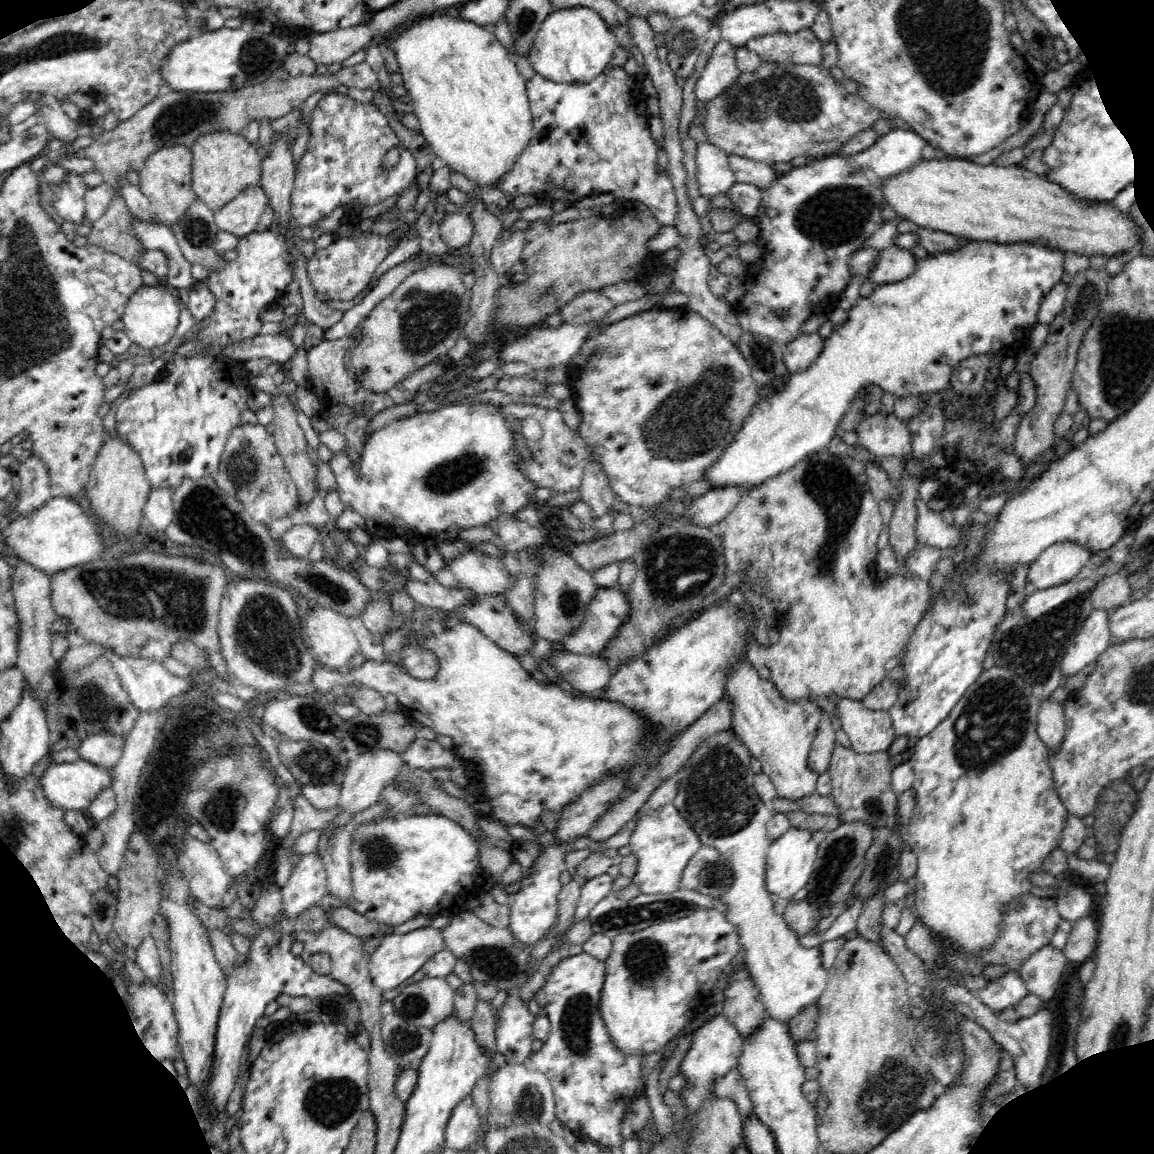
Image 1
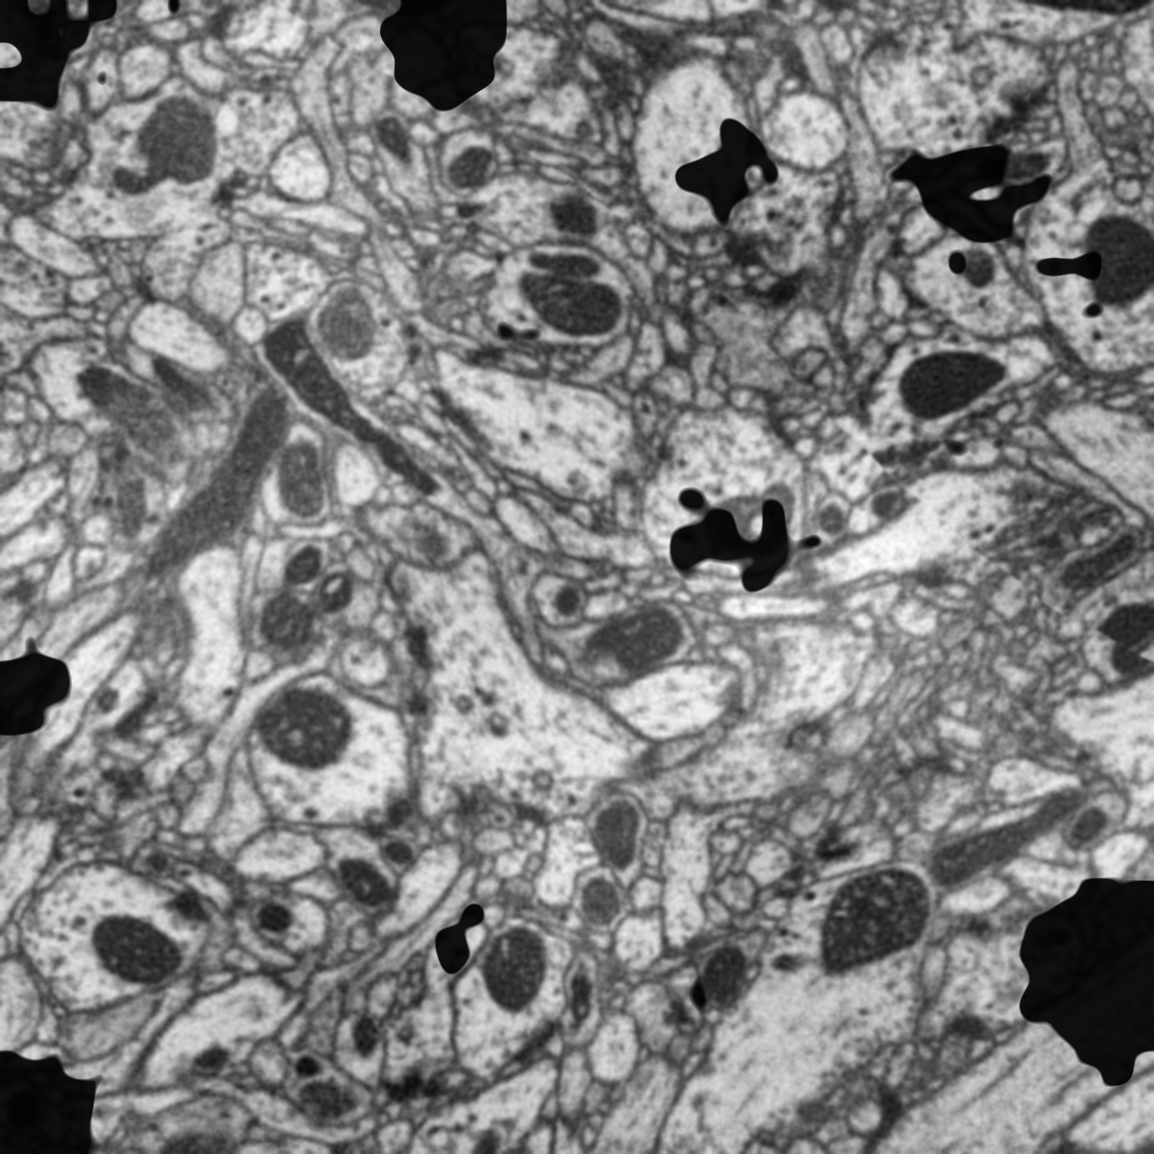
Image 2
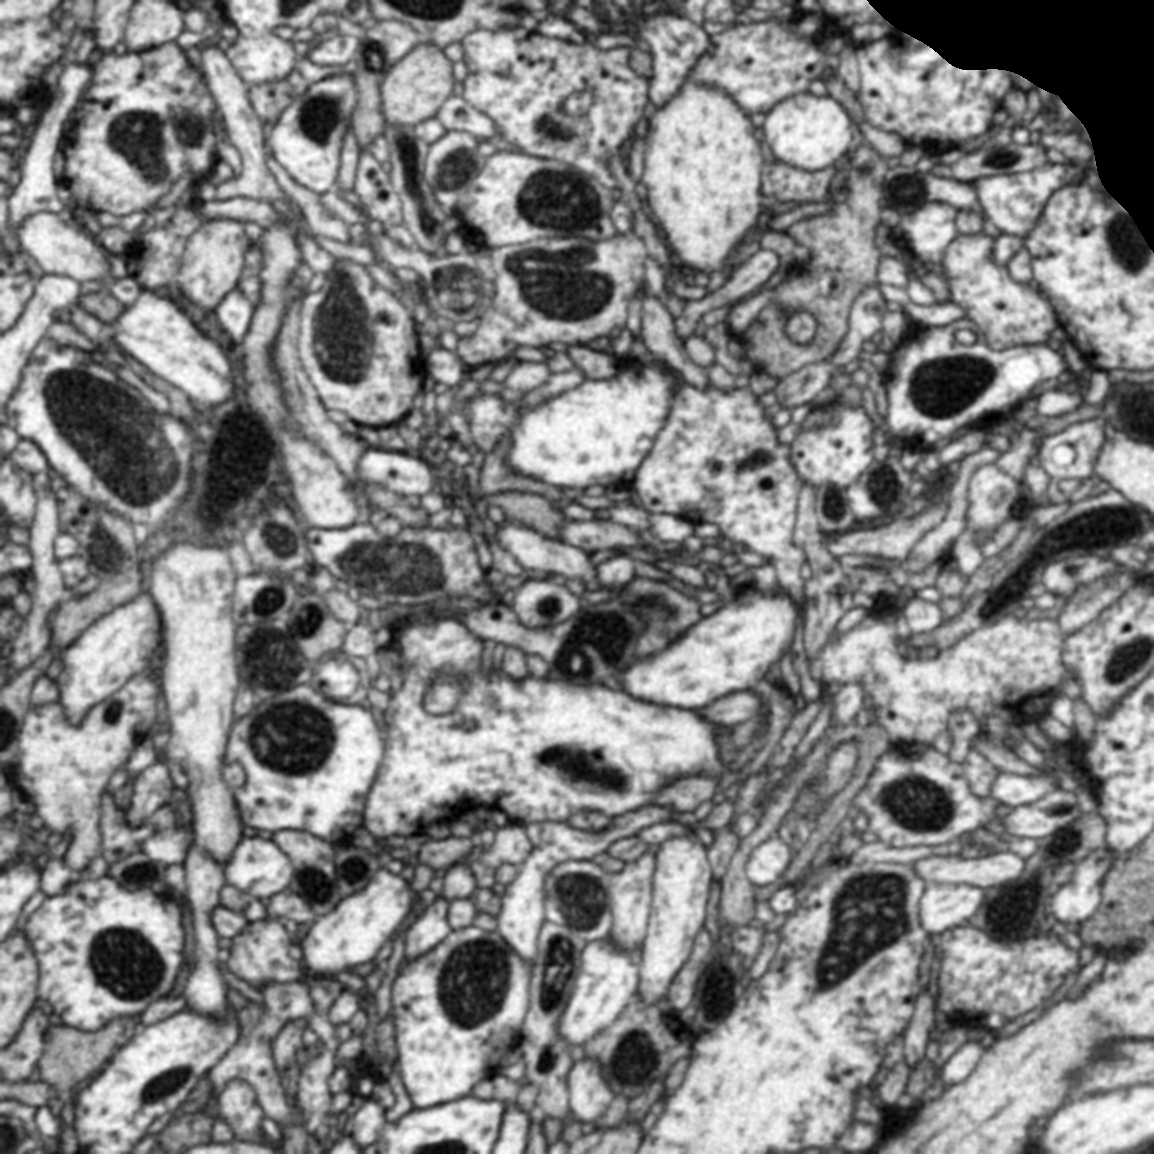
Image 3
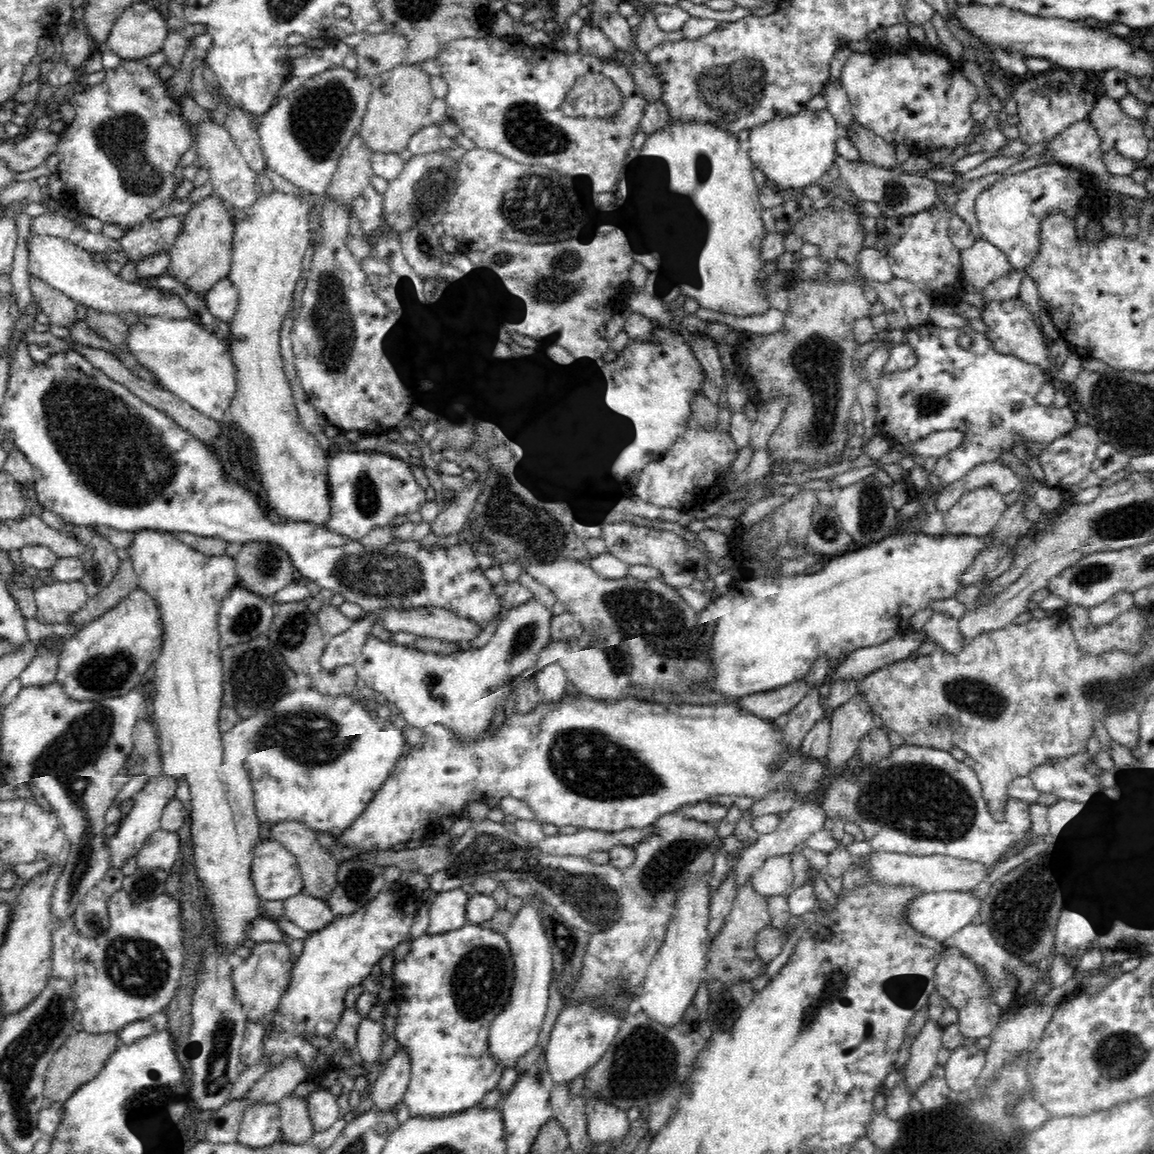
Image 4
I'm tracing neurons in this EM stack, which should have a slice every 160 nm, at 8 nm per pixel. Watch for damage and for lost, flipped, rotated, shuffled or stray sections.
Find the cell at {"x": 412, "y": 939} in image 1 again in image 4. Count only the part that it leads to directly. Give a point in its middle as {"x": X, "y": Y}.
{"x": 274, "y": 870}

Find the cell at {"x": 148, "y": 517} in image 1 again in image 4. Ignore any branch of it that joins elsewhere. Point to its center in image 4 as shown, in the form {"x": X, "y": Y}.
{"x": 222, "y": 299}

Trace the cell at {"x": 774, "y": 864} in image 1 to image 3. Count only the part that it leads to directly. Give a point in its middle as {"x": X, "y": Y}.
{"x": 607, "y": 980}

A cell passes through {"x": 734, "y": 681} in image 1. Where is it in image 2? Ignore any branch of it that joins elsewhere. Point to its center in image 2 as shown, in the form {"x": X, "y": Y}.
{"x": 685, "y": 869}

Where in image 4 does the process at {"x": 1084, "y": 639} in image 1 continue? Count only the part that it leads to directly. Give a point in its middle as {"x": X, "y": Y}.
{"x": 935, "y": 915}

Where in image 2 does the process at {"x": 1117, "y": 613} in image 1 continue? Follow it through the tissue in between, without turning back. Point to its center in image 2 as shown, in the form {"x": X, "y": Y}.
{"x": 1071, "y": 883}

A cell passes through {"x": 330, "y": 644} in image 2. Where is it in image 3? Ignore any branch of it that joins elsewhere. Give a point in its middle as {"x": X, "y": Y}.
{"x": 170, "y": 846}

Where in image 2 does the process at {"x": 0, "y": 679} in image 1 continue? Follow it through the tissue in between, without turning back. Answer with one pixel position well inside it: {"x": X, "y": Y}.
{"x": 67, "y": 440}

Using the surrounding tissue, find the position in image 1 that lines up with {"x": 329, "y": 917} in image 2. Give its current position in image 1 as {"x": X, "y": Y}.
{"x": 457, "y": 997}

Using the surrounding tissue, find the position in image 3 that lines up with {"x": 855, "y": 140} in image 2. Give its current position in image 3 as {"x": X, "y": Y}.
{"x": 860, "y": 125}

